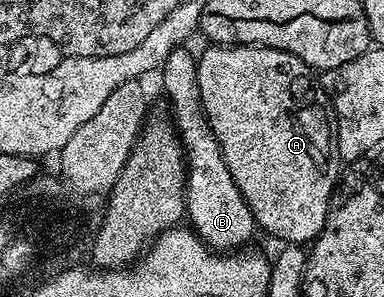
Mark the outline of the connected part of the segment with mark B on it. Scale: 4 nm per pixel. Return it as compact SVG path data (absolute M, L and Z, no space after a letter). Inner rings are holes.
M183 46L172 50L160 69L162 88L170 99L174 110L172 122L178 130L178 139L182 142L182 151L186 153L186 199L184 216L189 227L212 250L242 250L256 233L254 215L244 202L244 194L232 182L228 166L224 162L222 147L216 134L202 111L200 86L198 85L198 62L195 53Z

